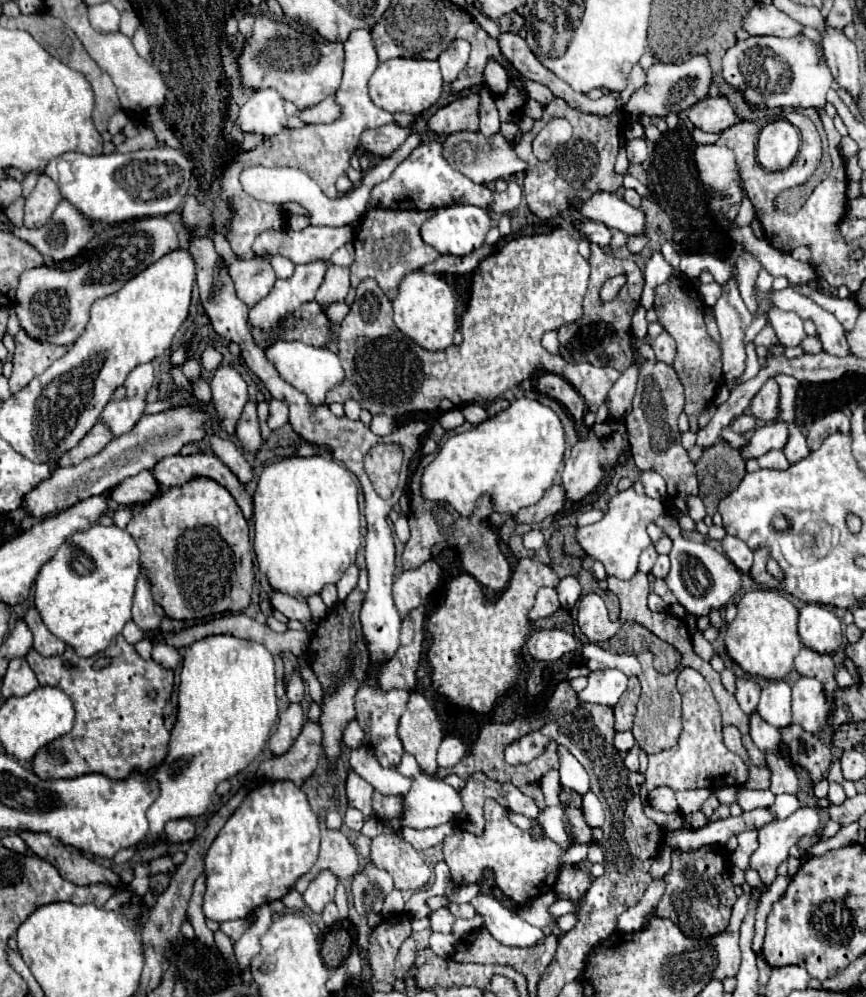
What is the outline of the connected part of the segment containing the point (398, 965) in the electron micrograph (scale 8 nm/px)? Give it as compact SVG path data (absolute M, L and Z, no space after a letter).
M407 938L401 948L399 948L399 954L397 954L397 960L395 960L395 976L401 978L409 972L409 968L413 966L415 962L415 940L413 938Z

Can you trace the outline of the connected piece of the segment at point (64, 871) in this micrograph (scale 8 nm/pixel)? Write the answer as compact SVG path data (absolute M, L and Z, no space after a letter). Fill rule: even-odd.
M19 832L19 836L39 858L49 860L65 880L75 882L77 886L87 886L93 882L119 886L117 874L113 874L109 868L103 868L103 866L87 860L77 848L65 846L59 840L51 838L49 834Z

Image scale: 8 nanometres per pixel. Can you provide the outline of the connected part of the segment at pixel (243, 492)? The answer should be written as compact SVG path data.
M213 454L167 456L155 464L151 474L165 488L181 486L187 480L191 480L193 476L213 478L215 482L219 482L221 486L225 486L231 492L231 496L235 498L235 502L239 504L239 508L247 520L251 520L251 516L253 516L253 500L251 500L245 484L239 482L239 478Z

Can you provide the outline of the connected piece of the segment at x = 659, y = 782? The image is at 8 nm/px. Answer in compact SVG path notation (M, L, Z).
M683 668L677 676L677 690L683 698L683 730L677 746L671 750L663 750L659 754L649 756L649 764L645 770L645 782L641 784L641 802L645 808L645 816L657 822L663 830L679 830L683 826L679 812L665 814L655 810L647 802L647 792L655 786L669 786L671 790L691 790L691 788L725 788L725 786L741 786L747 782L749 772L747 764L733 752L727 750L721 738L721 712L717 700L711 692L711 686L703 680L701 672L693 668Z

